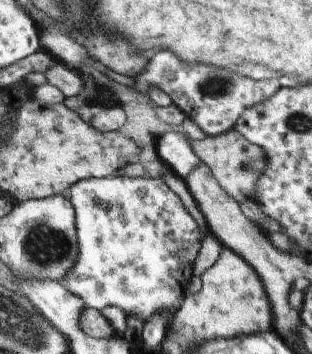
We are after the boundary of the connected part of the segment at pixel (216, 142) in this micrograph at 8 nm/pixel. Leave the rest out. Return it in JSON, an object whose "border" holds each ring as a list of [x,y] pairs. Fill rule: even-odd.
{"border":[[[235,128],[216,136],[207,136],[203,140],[190,140],[194,148],[194,154],[204,161],[204,164],[211,168],[212,174],[234,200],[239,204],[242,201],[252,199],[256,194],[256,180],[262,176],[262,170],[266,166],[266,152],[248,142]]]}

